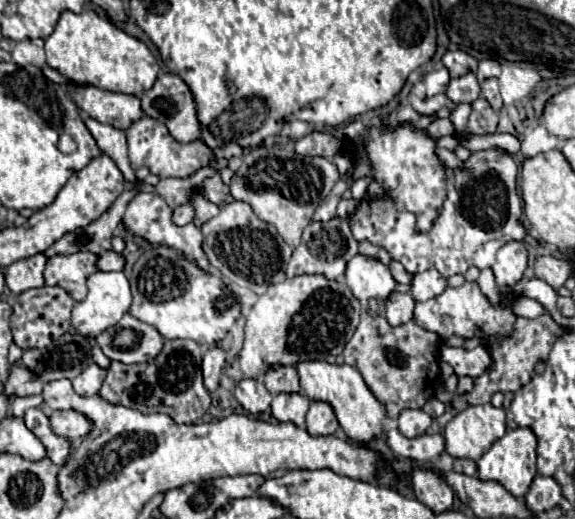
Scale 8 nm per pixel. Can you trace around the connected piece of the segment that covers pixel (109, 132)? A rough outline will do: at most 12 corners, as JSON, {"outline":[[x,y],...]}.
{"outline":[[85,117],[99,149],[117,163],[133,183],[125,133],[93,117]]}

